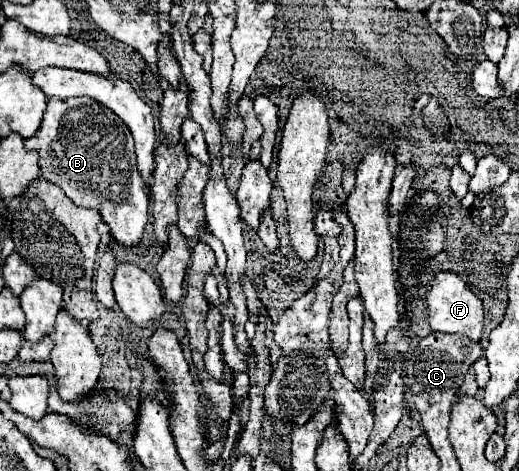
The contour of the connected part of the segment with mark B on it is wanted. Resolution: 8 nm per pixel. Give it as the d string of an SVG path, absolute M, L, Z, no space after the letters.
M52 97L40 129L24 145L40 153L44 179L62 187L76 205L100 211L116 241L124 245L140 243L148 221L148 191L136 169L132 133L110 109L90 97Z

